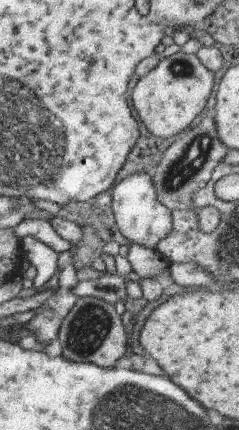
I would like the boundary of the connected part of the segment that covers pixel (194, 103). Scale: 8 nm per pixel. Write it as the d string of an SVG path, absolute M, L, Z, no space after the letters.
M173 54L163 58L150 72L142 75L133 86L131 106L149 134L171 138L186 130L203 110L213 90L213 73L201 65L195 55Z

